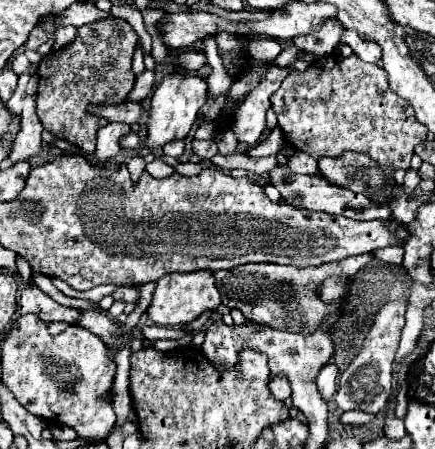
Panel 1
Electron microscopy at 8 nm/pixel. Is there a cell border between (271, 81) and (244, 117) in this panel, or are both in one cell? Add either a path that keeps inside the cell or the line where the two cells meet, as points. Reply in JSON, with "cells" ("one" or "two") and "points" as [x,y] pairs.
{"cells":"one","points":[[256,102]]}

